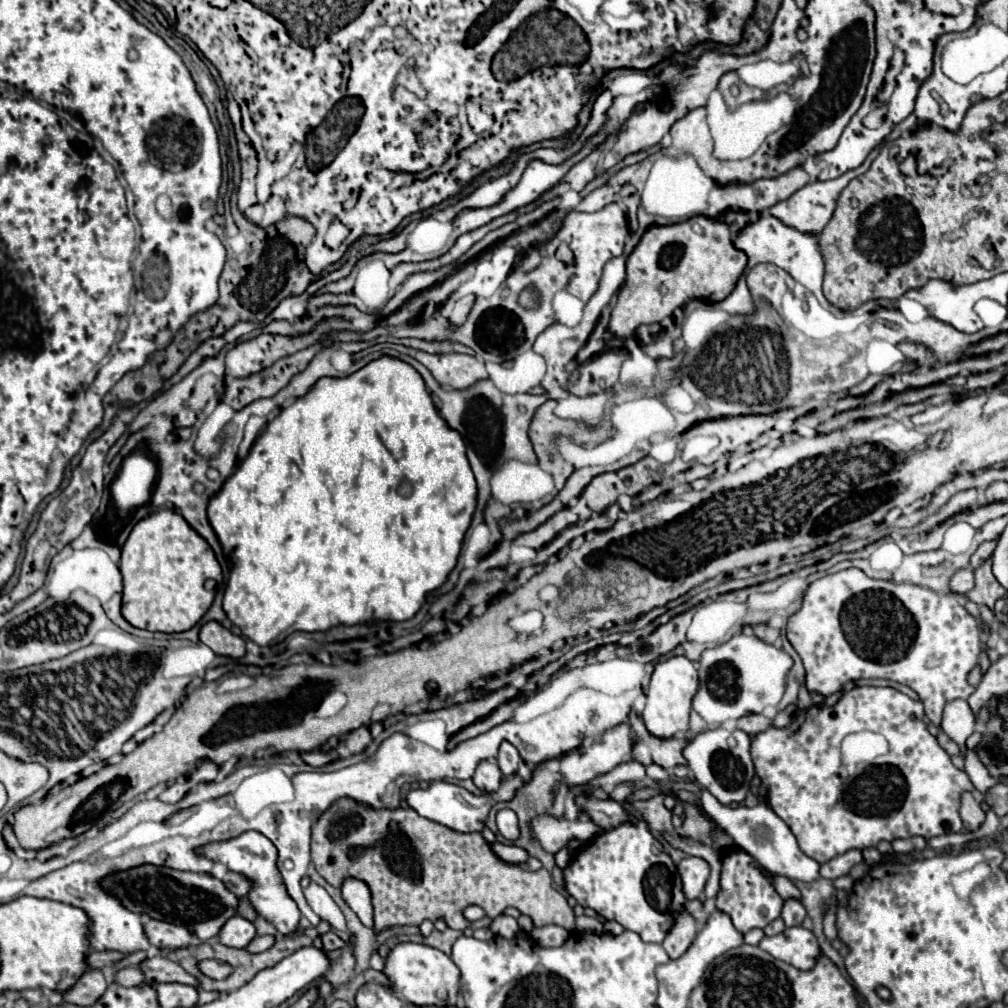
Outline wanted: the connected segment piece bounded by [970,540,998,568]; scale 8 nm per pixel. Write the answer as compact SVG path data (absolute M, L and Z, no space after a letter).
M990 540L990 542L982 542L980 546L978 546L978 550L972 554L972 566L976 568L976 566L980 566L984 560L988 560L990 558L990 554L994 552L994 548L996 548L996 540Z

